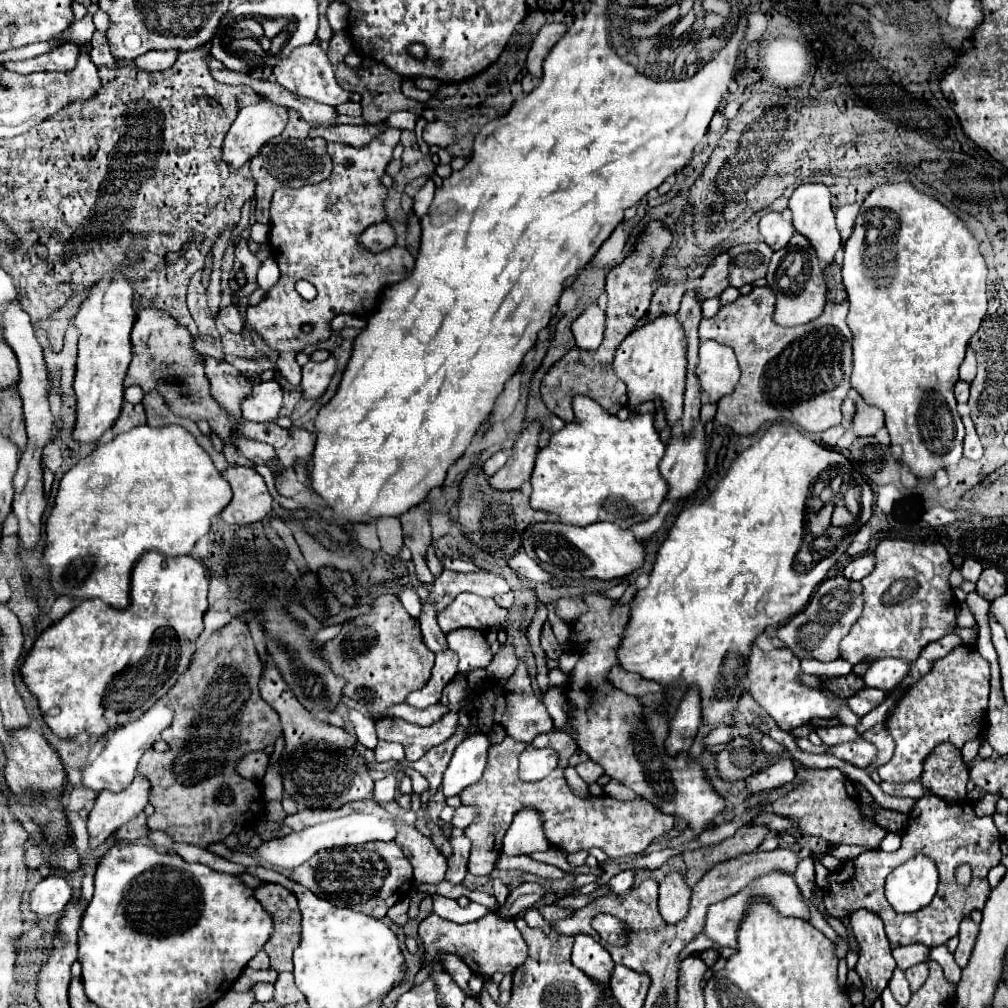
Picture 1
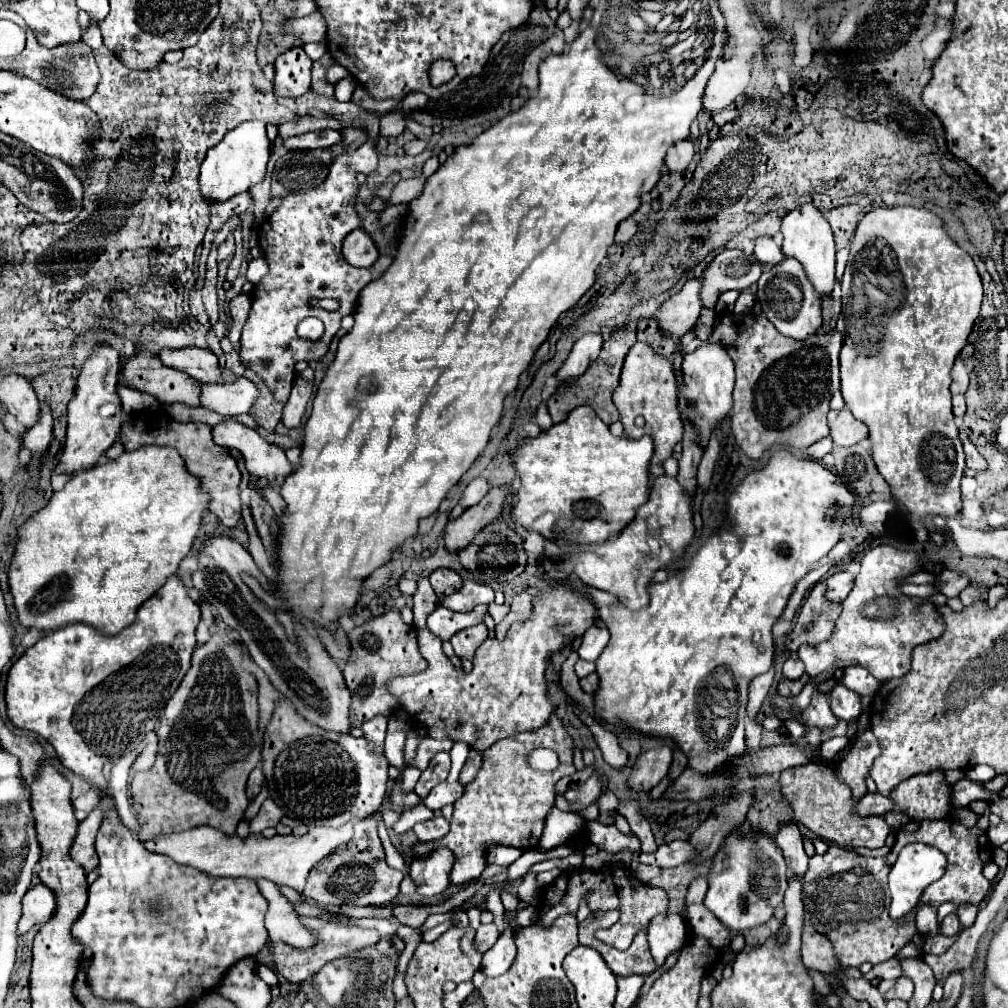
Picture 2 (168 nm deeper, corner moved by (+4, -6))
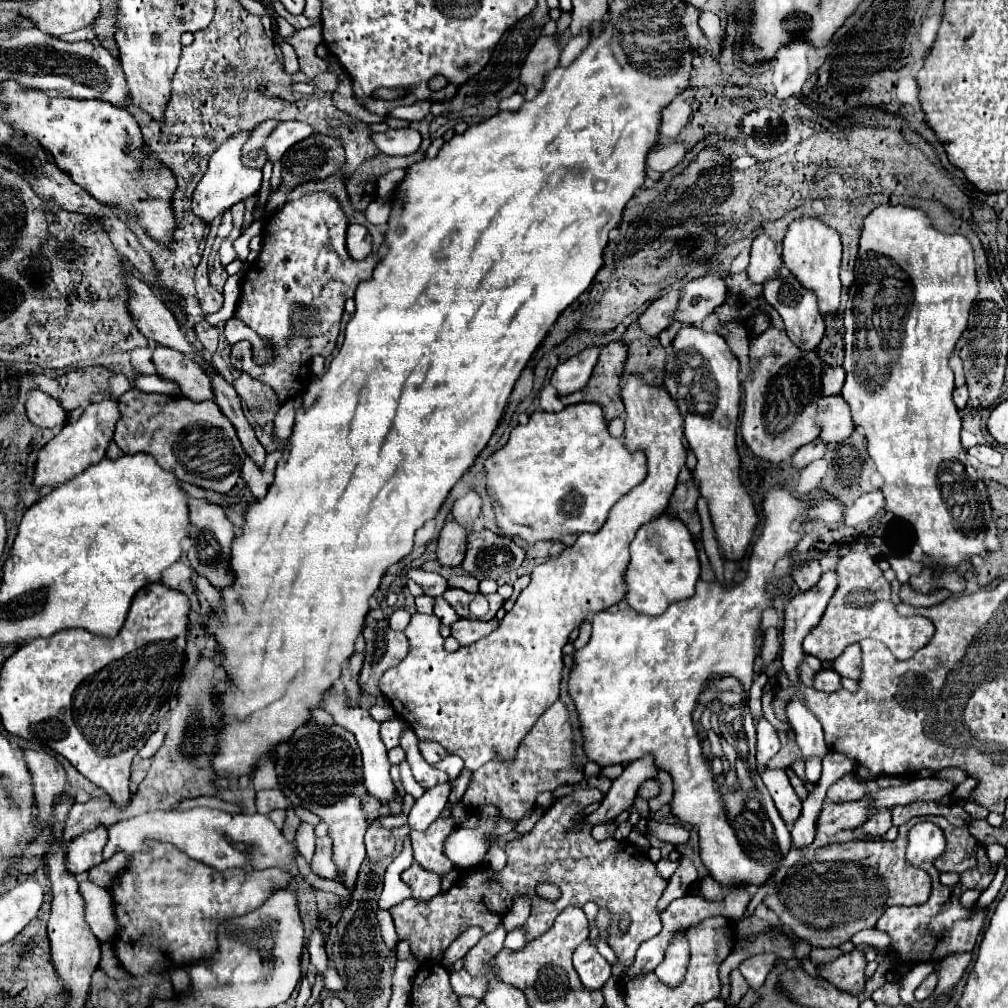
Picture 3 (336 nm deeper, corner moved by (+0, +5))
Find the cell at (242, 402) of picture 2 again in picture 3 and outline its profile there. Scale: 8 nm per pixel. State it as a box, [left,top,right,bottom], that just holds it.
[153,346,215,402]

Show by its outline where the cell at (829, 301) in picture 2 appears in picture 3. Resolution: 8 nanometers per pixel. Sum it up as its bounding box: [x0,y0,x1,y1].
[819,314,843,366]

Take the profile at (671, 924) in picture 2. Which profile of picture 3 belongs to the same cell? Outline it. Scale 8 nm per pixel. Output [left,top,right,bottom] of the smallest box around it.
[655,934,689,986]

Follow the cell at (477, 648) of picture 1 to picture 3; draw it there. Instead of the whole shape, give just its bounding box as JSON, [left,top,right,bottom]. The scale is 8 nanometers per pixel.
[451,618,497,646]

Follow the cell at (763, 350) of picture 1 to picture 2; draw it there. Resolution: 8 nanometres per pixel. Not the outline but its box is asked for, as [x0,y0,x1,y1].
[709,313,841,459]

